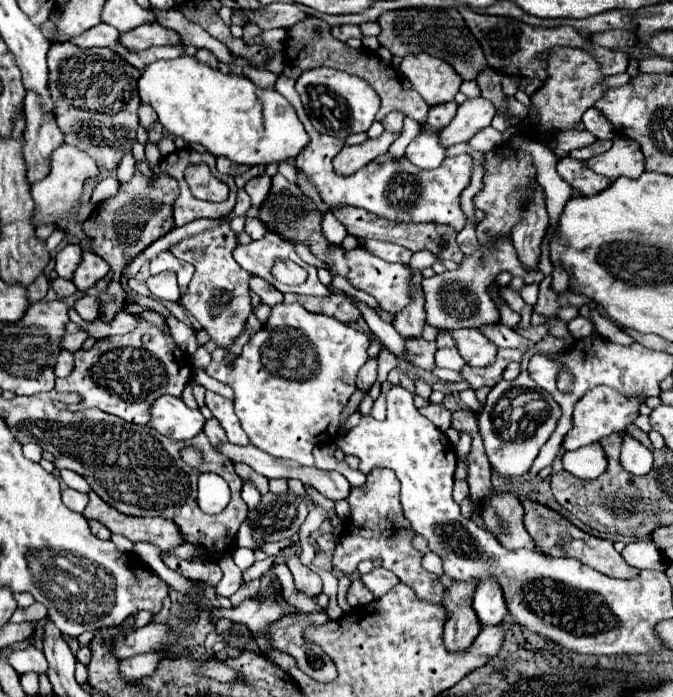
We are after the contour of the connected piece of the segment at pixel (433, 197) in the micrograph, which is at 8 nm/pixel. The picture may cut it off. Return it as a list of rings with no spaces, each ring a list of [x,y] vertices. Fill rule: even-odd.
[[[279,76],[275,90],[291,102],[291,106],[295,108],[299,120],[303,122],[303,126],[311,138],[307,148],[303,148],[303,152],[297,156],[297,168],[303,170],[311,178],[311,182],[317,186],[321,198],[325,200],[325,204],[329,208],[344,205],[357,206],[357,208],[369,210],[369,212],[377,214],[379,218],[385,218],[391,222],[434,222],[447,224],[455,228],[457,232],[463,229],[465,216],[461,214],[461,208],[459,208],[459,196],[469,186],[469,178],[471,178],[471,156],[469,154],[445,158],[443,164],[435,170],[415,168],[405,156],[391,160],[391,158],[387,158],[387,154],[383,154],[383,156],[377,156],[377,160],[371,160],[359,172],[355,172],[351,176],[339,176],[339,174],[335,174],[335,170],[331,166],[333,156],[337,154],[337,138],[319,134],[311,126],[311,122],[301,106],[299,94],[295,90],[295,80]]]

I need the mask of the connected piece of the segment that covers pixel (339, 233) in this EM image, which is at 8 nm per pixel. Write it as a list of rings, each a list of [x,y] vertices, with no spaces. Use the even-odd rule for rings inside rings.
[[[327,212],[323,216],[323,222],[321,222],[321,234],[331,246],[339,246],[343,242],[343,238],[347,236],[347,230],[331,212]]]

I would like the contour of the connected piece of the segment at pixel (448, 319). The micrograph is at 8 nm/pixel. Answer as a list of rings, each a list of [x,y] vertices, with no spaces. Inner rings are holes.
[[[509,238],[499,240],[497,246],[493,250],[489,250],[487,246],[479,246],[479,250],[473,256],[463,258],[463,262],[459,264],[459,270],[443,272],[429,280],[423,280],[421,286],[425,292],[425,312],[427,312],[425,324],[437,330],[479,328],[483,324],[497,324],[501,316],[499,316],[495,302],[487,294],[487,286],[495,282],[499,272],[507,270],[511,274],[525,274],[525,282],[531,282],[531,284],[539,284],[543,280],[543,274],[539,270],[537,272],[523,270],[521,262],[517,262],[517,254]],[[449,302],[451,302],[451,310],[449,310]]]

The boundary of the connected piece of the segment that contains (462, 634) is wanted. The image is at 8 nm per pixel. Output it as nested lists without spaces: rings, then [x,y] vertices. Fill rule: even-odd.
[[[453,582],[445,594],[445,608],[449,610],[449,618],[443,630],[443,642],[449,652],[463,652],[473,644],[481,626],[477,624],[477,616],[471,608],[471,594],[475,586],[469,582]]]

